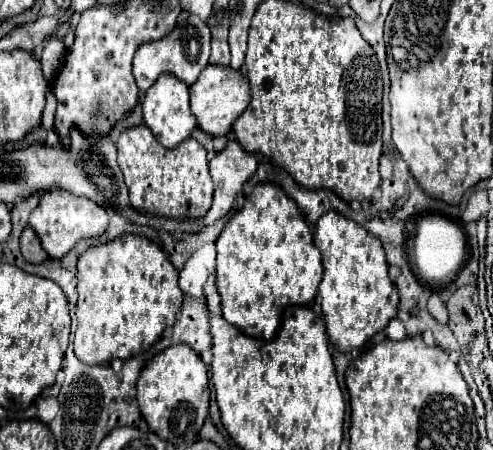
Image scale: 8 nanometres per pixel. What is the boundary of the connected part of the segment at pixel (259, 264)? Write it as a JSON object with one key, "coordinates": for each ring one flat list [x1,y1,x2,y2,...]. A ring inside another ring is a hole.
{"coordinates":[[271,182,257,185,246,198,244,208,238,210,224,226,216,240,216,286,222,296,222,316,240,328,244,334,270,340,278,332,284,308,287,306,308,306,322,280,322,256,312,242,312,232,298,204,284,194,280,186]]}

